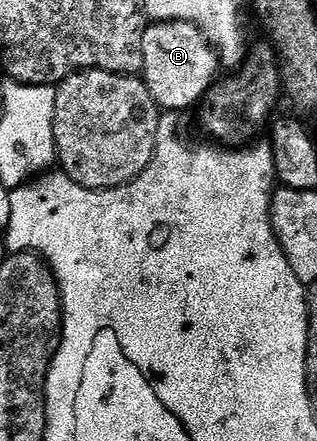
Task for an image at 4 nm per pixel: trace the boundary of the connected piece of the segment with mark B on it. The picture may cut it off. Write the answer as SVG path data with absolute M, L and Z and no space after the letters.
M152 21L144 29L141 77L153 100L164 111L194 107L211 89L218 70L221 70L221 62L214 45L193 23Z

